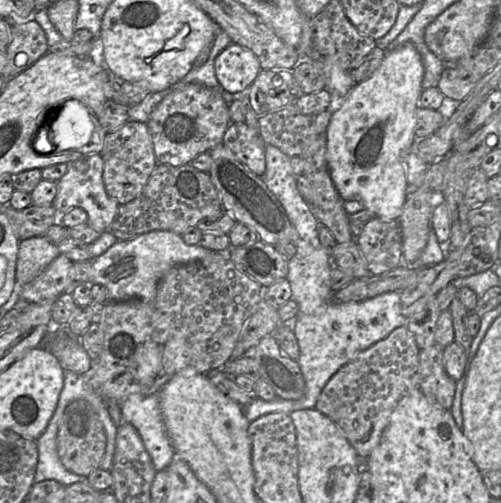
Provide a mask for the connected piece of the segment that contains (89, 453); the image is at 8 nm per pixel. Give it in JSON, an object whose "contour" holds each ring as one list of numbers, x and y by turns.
{"contour":[[80,398,71,401,64,410,57,434,57,450,62,464,68,471,87,477,100,467,105,447,105,432,91,404]]}

